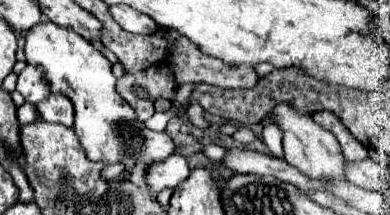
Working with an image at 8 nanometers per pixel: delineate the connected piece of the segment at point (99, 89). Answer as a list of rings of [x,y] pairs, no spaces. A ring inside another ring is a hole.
[[[52,21],[38,23],[28,31],[24,51],[28,63],[42,67],[50,93],[66,95],[74,103],[74,131],[86,157],[104,165],[122,163],[128,181],[152,193],[152,187],[146,183],[146,171],[152,163],[172,155],[176,145],[164,131],[152,131],[136,121],[134,109],[116,91],[112,63],[88,39]]]

